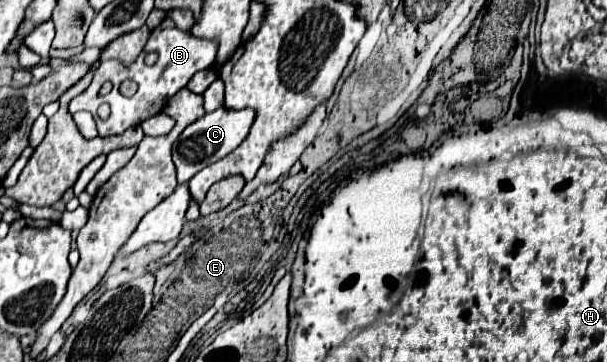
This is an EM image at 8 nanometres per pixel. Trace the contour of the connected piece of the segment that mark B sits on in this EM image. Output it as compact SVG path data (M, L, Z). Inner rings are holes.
M163 19L163 23L159 27L155 27L149 35L149 41L145 45L145 51L131 63L131 65L123 65L121 61L117 59L111 59L111 61L101 61L101 65L97 67L95 75L93 75L93 81L91 85L87 87L85 95L77 95L71 100L68 106L68 110L71 115L78 111L89 111L97 123L97 129L99 129L99 137L107 137L107 135L121 135L125 129L133 127L133 125L141 125L145 119L157 115L169 97L173 97L179 89L183 89L187 85L187 81L201 69L209 69L213 63L215 63L215 55L217 55L217 43L209 41L209 39L199 39L199 37L193 37L191 33L185 33L181 29L175 27L175 23L171 19ZM147 51L155 51L159 55L157 63L153 67L147 67L143 63L143 57ZM125 79L133 79L139 89L133 97L123 97L119 93L119 85L121 81ZM105 81L111 81L113 83L113 89L111 93L99 97L99 89ZM101 103L109 103L111 107L111 115L107 121L101 121L97 117L97 107Z

